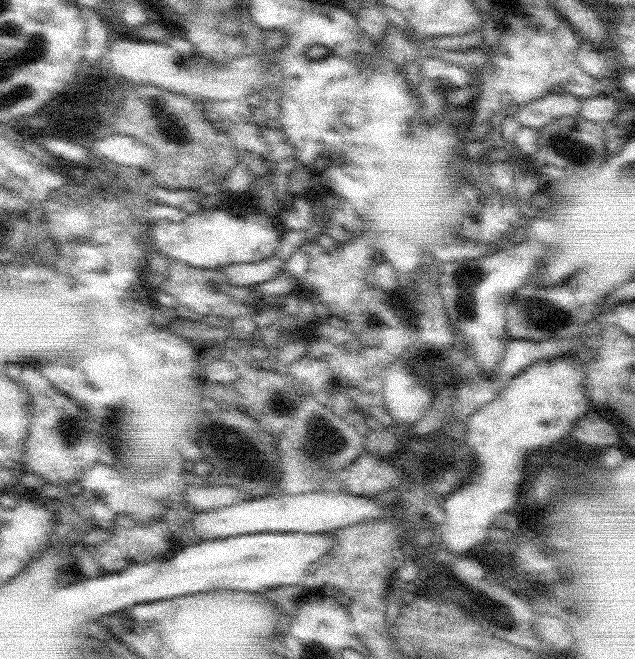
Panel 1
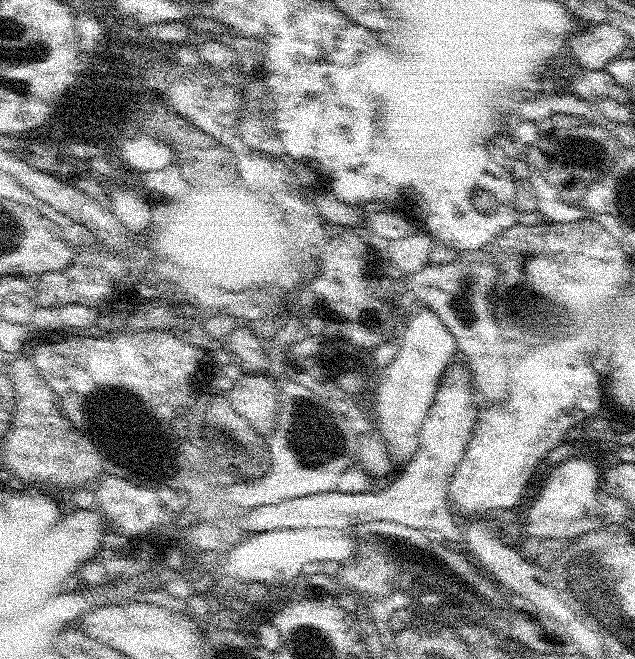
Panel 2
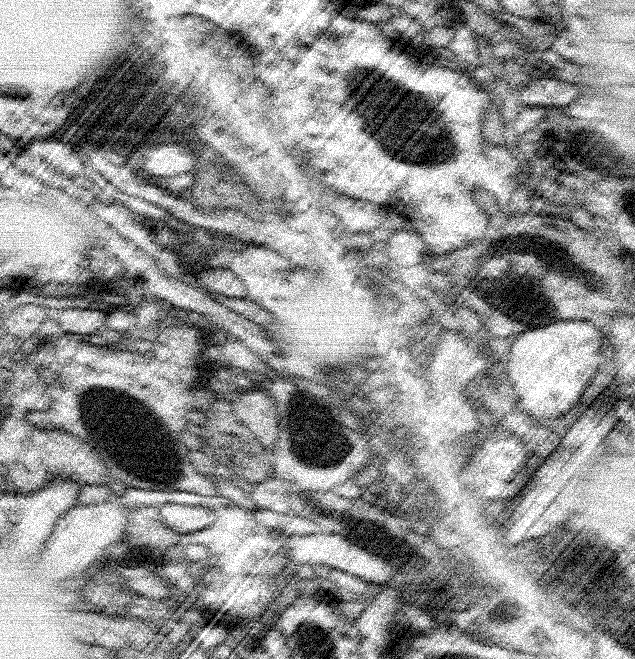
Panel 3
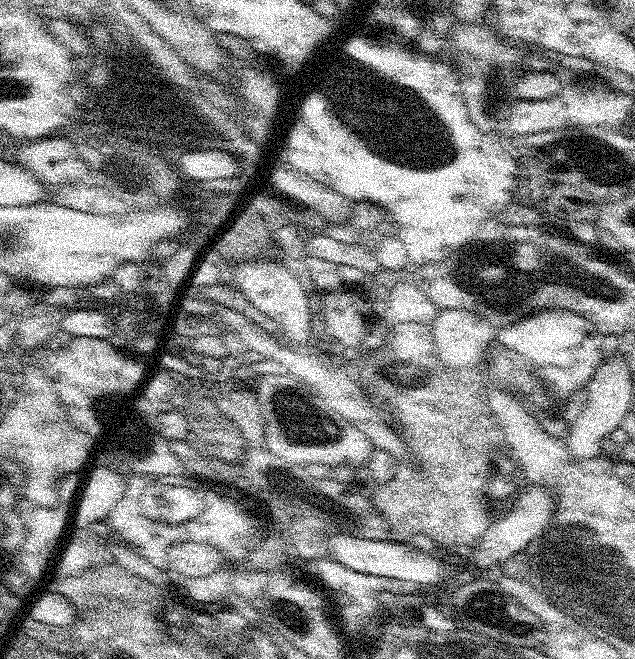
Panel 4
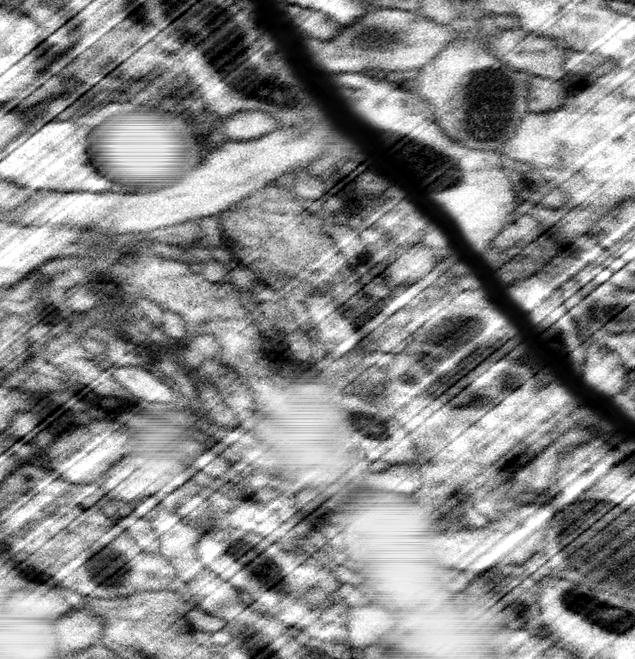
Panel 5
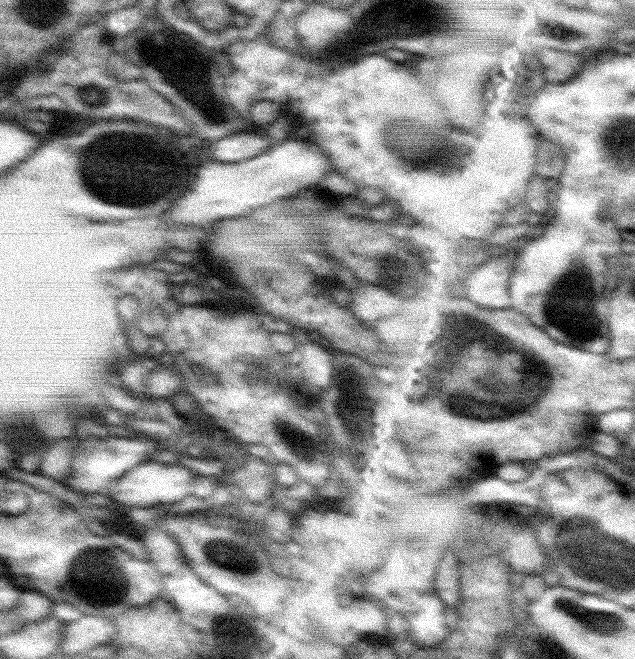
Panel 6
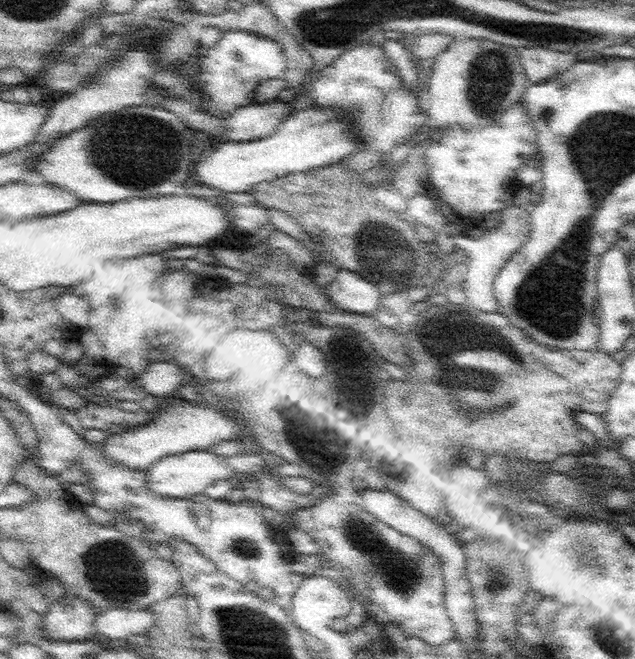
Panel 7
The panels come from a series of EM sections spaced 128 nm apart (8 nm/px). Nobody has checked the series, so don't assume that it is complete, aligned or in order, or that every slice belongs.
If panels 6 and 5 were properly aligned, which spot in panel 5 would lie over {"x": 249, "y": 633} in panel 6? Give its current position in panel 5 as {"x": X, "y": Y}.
{"x": 257, "y": 618}

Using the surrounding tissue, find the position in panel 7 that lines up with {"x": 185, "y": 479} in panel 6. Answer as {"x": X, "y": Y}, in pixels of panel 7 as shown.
{"x": 199, "y": 475}

